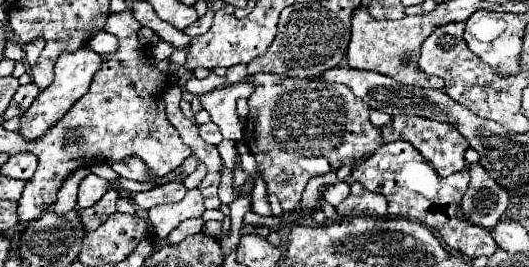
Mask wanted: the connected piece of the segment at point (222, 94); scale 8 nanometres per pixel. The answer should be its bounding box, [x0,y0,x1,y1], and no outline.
[201,79,253,143]

